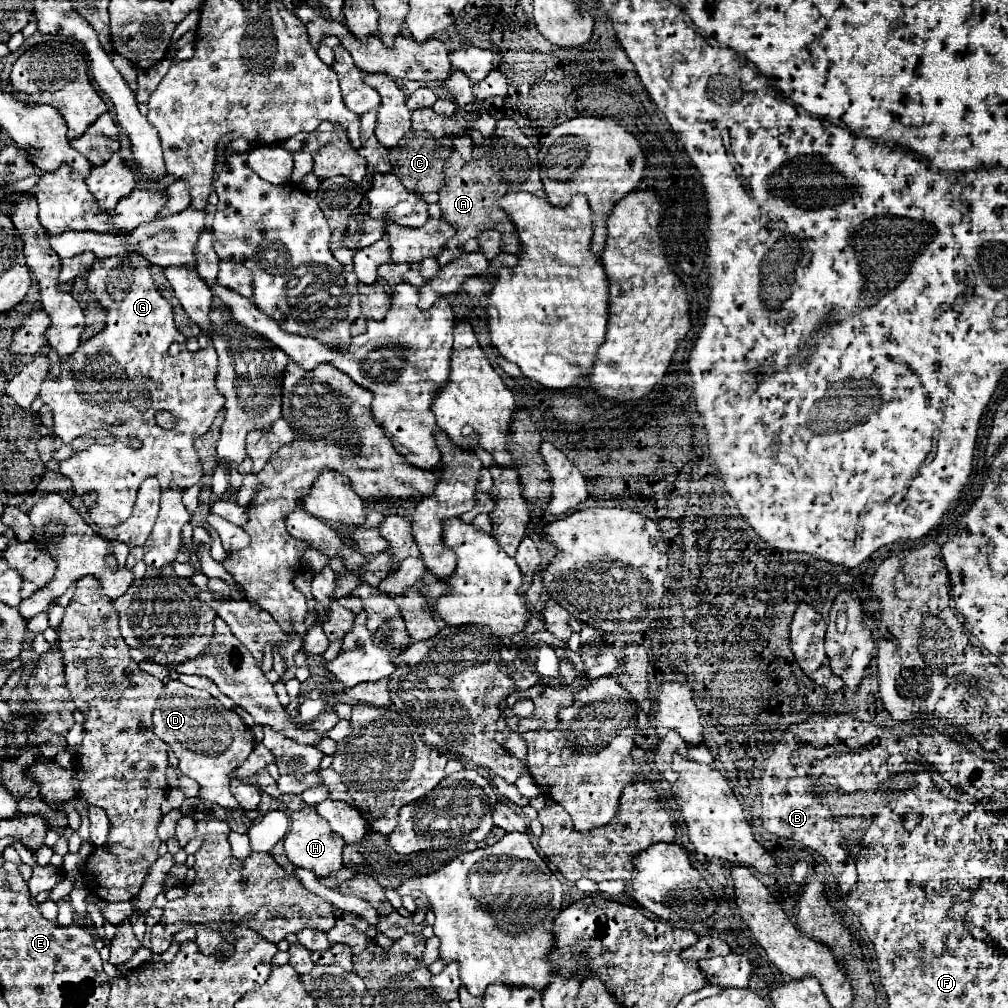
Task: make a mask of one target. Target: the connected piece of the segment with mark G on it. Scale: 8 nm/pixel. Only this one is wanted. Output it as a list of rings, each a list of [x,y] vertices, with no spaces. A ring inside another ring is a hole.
[[[128,253],[98,259],[92,265],[86,285],[106,311],[106,333],[110,337],[94,335],[90,341],[80,343],[66,361],[54,357],[50,373],[42,383],[40,399],[52,411],[54,433],[66,443],[100,429],[110,431],[112,439],[108,445],[94,443],[90,449],[68,459],[68,463],[60,463],[60,473],[72,479],[76,495],[88,491],[98,495],[90,515],[96,525],[106,529],[130,517],[138,485],[146,477],[156,477],[162,487],[160,510],[150,539],[144,545],[144,563],[164,567],[174,563],[180,547],[180,531],[190,521],[181,493],[196,485],[204,475],[194,439],[208,433],[218,411],[224,407],[224,397],[216,389],[218,355],[212,347],[196,353],[184,347],[186,337],[174,325],[172,305],[154,287],[150,263],[144,257]],[[174,341],[182,345],[186,357],[168,355],[168,347]],[[160,409],[176,417],[178,425],[174,429],[156,425],[154,415]]]

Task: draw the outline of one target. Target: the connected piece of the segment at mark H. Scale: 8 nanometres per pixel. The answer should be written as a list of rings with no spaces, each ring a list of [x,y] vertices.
[[[291,794],[291,823],[286,839],[284,839],[284,853],[286,857],[302,869],[314,871],[318,877],[328,877],[342,869],[342,849],[344,839],[328,827],[327,821],[321,817],[315,807],[306,805],[299,797]]]

